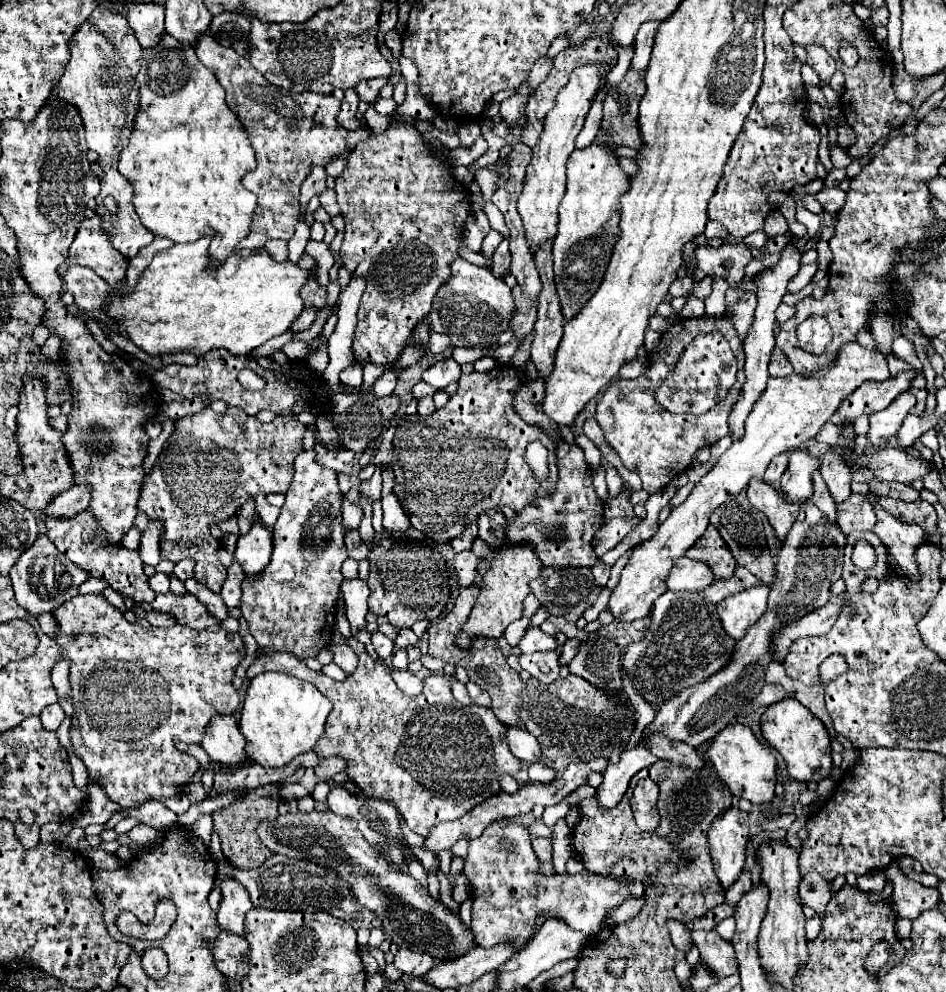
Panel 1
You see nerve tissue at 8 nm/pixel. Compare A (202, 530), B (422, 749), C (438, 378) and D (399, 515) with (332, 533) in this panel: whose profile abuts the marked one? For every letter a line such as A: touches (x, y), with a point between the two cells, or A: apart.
A: touches (293, 471)
B: touches (277, 651)
C: apart
D: apart

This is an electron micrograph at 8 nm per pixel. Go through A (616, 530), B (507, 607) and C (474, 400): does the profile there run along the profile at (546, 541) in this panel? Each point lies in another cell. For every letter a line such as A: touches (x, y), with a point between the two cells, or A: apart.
A: touches (593, 540)
B: touches (531, 545)
C: touches (556, 482)

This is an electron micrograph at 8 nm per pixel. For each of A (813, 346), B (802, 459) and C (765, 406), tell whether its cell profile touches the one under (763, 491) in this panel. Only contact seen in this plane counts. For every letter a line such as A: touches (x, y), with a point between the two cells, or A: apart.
A: apart
B: touches (784, 495)
C: touches (753, 479)

